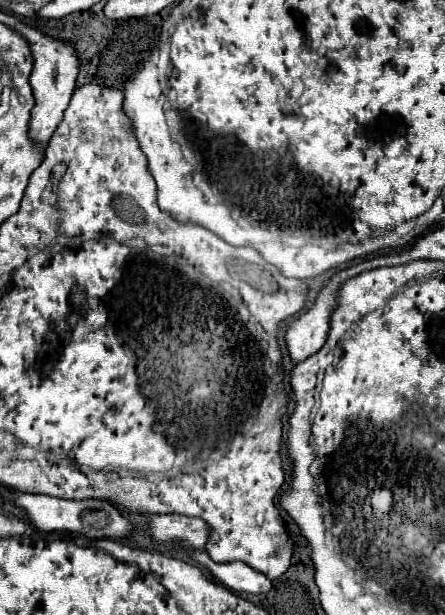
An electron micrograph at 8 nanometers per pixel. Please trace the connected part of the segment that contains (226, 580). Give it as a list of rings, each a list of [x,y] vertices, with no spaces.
[[[194,551],[190,557],[196,559],[198,563],[202,563],[202,565],[206,565],[210,569],[210,573],[224,587],[228,587],[236,593],[244,591],[244,593],[258,595],[258,593],[268,593],[270,591],[270,579],[264,573],[248,567],[246,563],[224,563],[224,565],[214,563],[208,557],[208,553],[204,553],[204,551]]]

